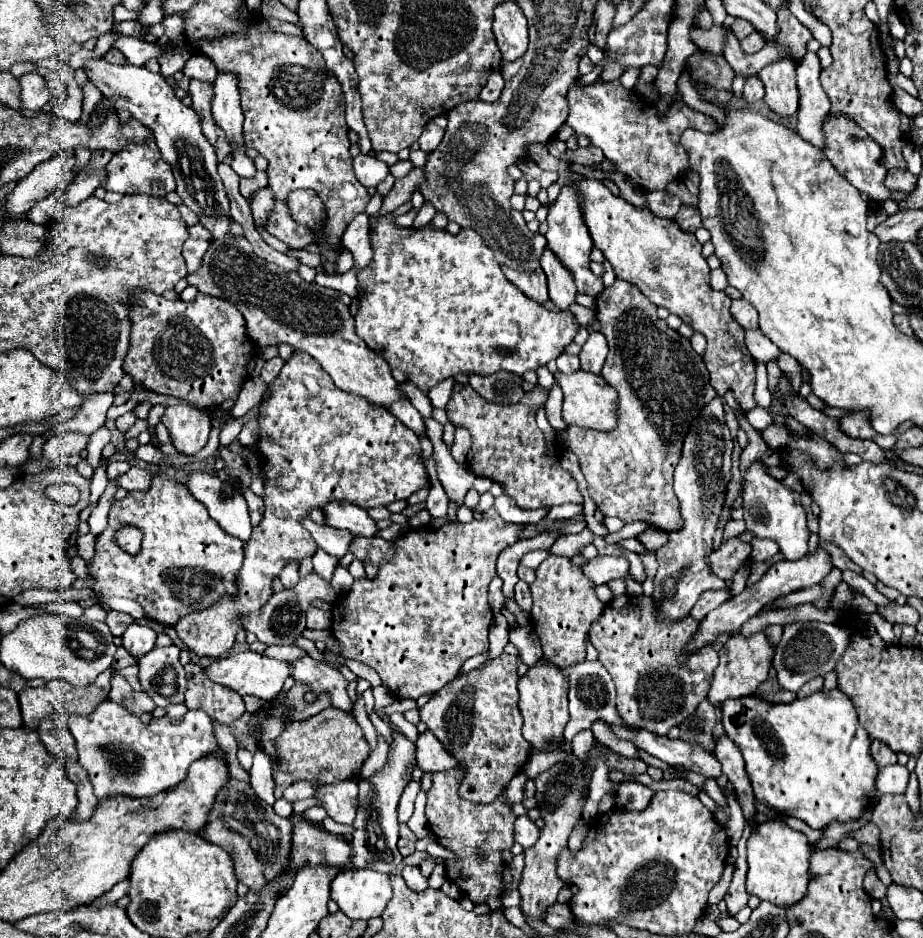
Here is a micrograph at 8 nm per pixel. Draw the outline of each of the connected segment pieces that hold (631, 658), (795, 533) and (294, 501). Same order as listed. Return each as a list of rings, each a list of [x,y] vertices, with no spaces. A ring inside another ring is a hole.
[[[626,593],[606,603],[604,613],[592,623],[588,637],[598,651],[598,661],[616,683],[616,707],[624,723],[666,735],[668,729],[682,723],[706,699],[712,673],[718,665],[718,653],[708,645],[708,649],[684,657],[684,645],[696,633],[696,625],[700,623],[692,617],[684,617],[684,621],[656,621],[652,597],[646,595]]]
[[[754,461],[742,477],[742,499],[746,527],[752,529],[756,537],[774,539],[788,561],[802,559],[808,553],[810,531],[806,527],[806,511],[800,503],[800,493],[770,477],[768,469],[760,461]]]
[[[294,351],[294,355],[284,363],[280,375],[270,383],[270,389],[258,407],[258,421],[260,421],[258,451],[264,457],[264,475],[266,475],[266,489],[264,489],[266,513],[260,525],[254,527],[250,541],[244,545],[244,563],[238,571],[238,581],[236,581],[238,593],[236,597],[220,599],[216,605],[204,611],[188,613],[188,617],[182,617],[174,627],[180,641],[198,657],[222,657],[224,653],[228,653],[236,641],[234,639],[236,631],[242,629],[236,617],[240,613],[260,609],[270,599],[272,579],[282,571],[282,567],[290,559],[300,561],[304,557],[314,555],[316,543],[300,525],[300,519],[308,517],[310,509],[320,509],[330,501],[342,501],[342,499],[348,499],[364,509],[378,507],[378,505],[386,507],[392,501],[408,499],[414,491],[428,485],[428,475],[422,463],[420,439],[416,437],[416,433],[406,425],[402,425],[386,409],[380,409],[380,405],[372,405],[370,401],[364,401],[364,397],[356,397],[352,393],[344,393],[342,389],[336,389],[328,373],[320,369],[320,363],[302,351]],[[304,375],[312,375],[318,381],[320,387],[318,395],[324,405],[320,415],[308,411],[306,407],[308,389],[302,383]]]

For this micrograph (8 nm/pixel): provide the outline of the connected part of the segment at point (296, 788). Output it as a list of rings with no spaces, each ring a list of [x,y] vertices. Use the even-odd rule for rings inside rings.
[[[296,781],[290,787],[286,787],[286,791],[284,791],[284,797],[290,803],[304,799],[304,797],[314,797],[314,795],[316,795],[316,787],[312,783],[306,783],[306,781]]]

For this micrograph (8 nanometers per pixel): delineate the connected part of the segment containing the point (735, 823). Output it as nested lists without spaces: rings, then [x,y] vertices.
[[[722,789],[722,793],[726,795],[728,807],[730,807],[730,816],[725,826],[728,841],[731,847],[736,847],[743,835],[746,821],[734,793],[730,789]]]

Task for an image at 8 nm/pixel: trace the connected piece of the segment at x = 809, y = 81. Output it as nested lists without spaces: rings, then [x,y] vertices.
[[[806,53],[800,65],[796,65],[798,73],[798,91],[800,91],[800,107],[798,107],[798,125],[796,133],[812,143],[814,147],[824,147],[824,131],[822,125],[830,111],[828,95],[820,85],[820,61],[816,53]]]

